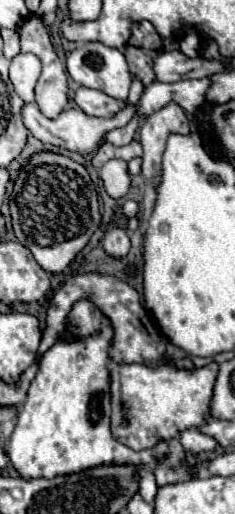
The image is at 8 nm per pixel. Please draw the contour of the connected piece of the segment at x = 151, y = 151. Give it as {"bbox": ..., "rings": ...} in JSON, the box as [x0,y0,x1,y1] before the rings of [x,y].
{"bbox":[140,103,190,179],"rings":[[[170,103],[164,109],[146,117],[140,129],[140,143],[144,149],[142,175],[146,179],[156,179],[162,175],[162,155],[172,133],[190,135],[186,113],[176,103]]]}

